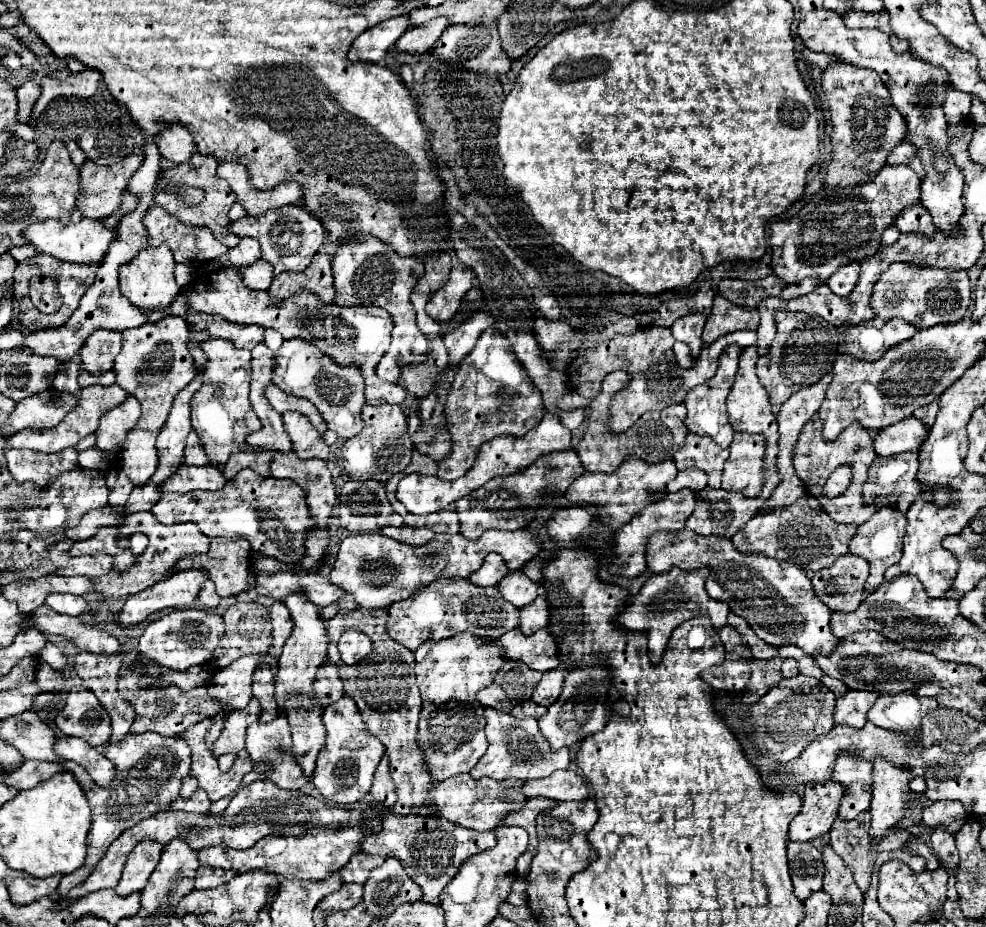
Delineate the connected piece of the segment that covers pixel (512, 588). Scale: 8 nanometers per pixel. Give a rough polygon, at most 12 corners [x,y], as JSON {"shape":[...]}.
{"shape":[[522,571],[498,585],[502,597],[524,607],[538,597],[538,585]]}

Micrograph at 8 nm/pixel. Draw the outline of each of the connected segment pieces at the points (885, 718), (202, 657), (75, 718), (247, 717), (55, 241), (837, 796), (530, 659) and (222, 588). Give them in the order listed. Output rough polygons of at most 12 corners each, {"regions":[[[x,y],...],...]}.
{"regions":[[[910,692],[880,695],[868,721],[916,731],[936,707]],[[216,611],[152,621],[138,651],[168,669],[206,665],[224,635]],[[88,689],[70,691],[54,723],[92,747],[110,717]],[[260,703],[228,713],[212,753],[244,749],[246,729],[260,717]],[[102,221],[32,223],[36,253],[68,263],[100,263],[116,231]],[[806,785],[790,841],[826,835],[838,817],[844,787]],[[548,629],[502,635],[496,645],[508,659],[534,671],[560,667],[556,641]],[[214,537],[176,569],[208,571],[218,595],[248,589],[250,543]]]}

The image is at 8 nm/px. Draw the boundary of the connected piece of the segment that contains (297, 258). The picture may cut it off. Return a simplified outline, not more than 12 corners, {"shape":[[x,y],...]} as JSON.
{"shape":[[286,205],[228,225],[254,237],[274,273],[304,271],[324,243],[320,219]]}

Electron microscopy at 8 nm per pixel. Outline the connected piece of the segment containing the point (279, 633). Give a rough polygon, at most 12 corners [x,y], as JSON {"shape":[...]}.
{"shape":[[284,603],[270,607],[274,643],[268,653],[280,651],[292,633],[292,617]]}

